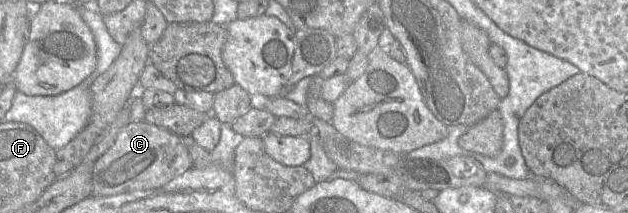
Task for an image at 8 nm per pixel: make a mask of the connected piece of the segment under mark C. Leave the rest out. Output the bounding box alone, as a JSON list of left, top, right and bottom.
[91,121,192,197]

